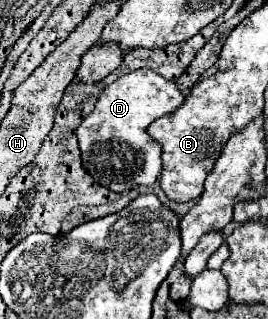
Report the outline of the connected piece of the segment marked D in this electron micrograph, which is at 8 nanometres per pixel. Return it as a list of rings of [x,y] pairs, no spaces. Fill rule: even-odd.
[[[136,69],[118,77],[98,97],[94,111],[78,127],[78,143],[84,169],[110,191],[122,193],[134,185],[152,185],[160,171],[160,145],[146,133],[152,121],[176,111],[184,103],[184,95],[174,81],[164,79],[152,69]]]

